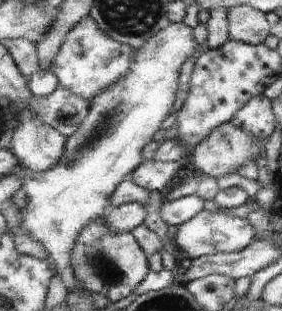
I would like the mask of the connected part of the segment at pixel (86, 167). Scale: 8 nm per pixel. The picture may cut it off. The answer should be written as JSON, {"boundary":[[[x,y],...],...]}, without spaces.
{"boundary":[[[170,23],[168,28],[160,30],[142,48],[136,49],[138,54],[134,56],[128,75],[114,86],[102,90],[96,98],[89,101],[86,120],[76,134],[67,137],[65,154],[54,168],[48,168],[44,172],[33,171],[24,166],[17,169],[24,174],[23,189],[28,196],[28,206],[22,212],[24,230],[30,232],[30,236],[50,252],[50,256],[57,265],[57,274],[60,274],[68,290],[82,292],[73,270],[76,240],[90,224],[94,224],[94,220],[100,220],[106,216],[107,210],[111,207],[110,200],[113,199],[114,192],[145,161],[142,158],[144,146],[152,141],[152,136],[160,130],[162,122],[168,118],[174,104],[177,103],[182,66],[186,64],[186,60],[198,54],[196,50],[199,45],[194,41],[193,29],[184,23]]]}

